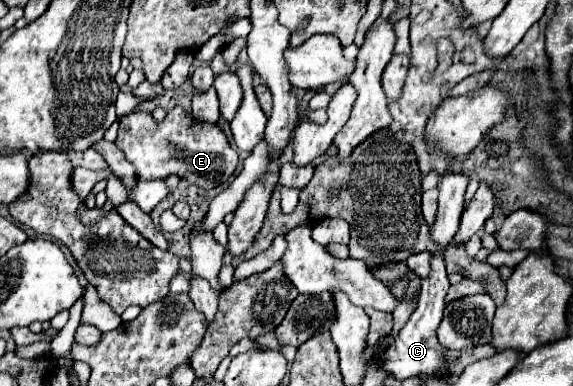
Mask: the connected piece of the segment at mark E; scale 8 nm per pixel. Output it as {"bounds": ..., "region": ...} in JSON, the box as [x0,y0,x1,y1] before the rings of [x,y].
{"bounds":[116,108,238,190],"region":[[[172,108],[162,122],[156,122],[148,112],[134,112],[120,120],[116,146],[124,152],[140,174],[140,180],[166,178],[178,174],[190,184],[212,190],[224,184],[238,168],[238,154],[230,148],[224,132],[212,124],[200,124],[182,108]]]}

